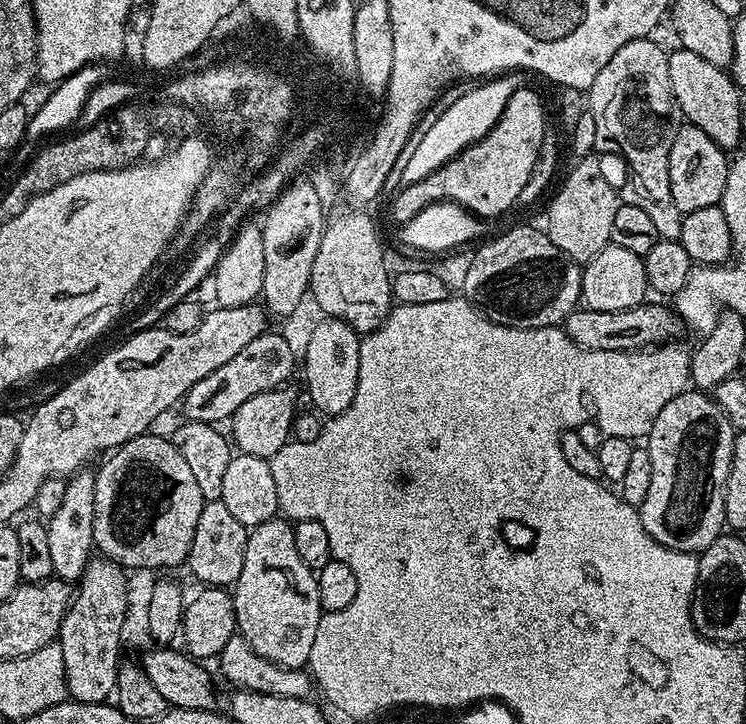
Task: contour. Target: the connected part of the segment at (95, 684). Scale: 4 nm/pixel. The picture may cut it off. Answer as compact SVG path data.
M89 559L88 565L80 575L68 613L60 624L58 643L65 662L67 695L79 704L102 704L115 693L116 670L122 660L120 635L124 632L124 615L128 612L128 580L124 576L127 576L125 569L113 560Z

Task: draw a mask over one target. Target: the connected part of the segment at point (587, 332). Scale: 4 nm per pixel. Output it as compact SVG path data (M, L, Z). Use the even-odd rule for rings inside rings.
M643 302L636 308L618 310L592 310L585 306L577 307L564 319L564 333L580 348L586 350L610 350L611 352L630 352L648 350L653 346L663 346L677 339L682 321L671 307Z

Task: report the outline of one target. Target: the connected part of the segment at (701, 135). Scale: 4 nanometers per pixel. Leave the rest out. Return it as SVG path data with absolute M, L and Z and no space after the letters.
M685 123L677 127L674 146L670 146L670 194L674 194L674 206L680 213L702 210L706 206L717 206L724 199L728 165L725 149L720 148L698 126Z

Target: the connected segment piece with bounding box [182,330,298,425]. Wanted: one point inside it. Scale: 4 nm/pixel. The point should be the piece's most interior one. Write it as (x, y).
(267, 363)

